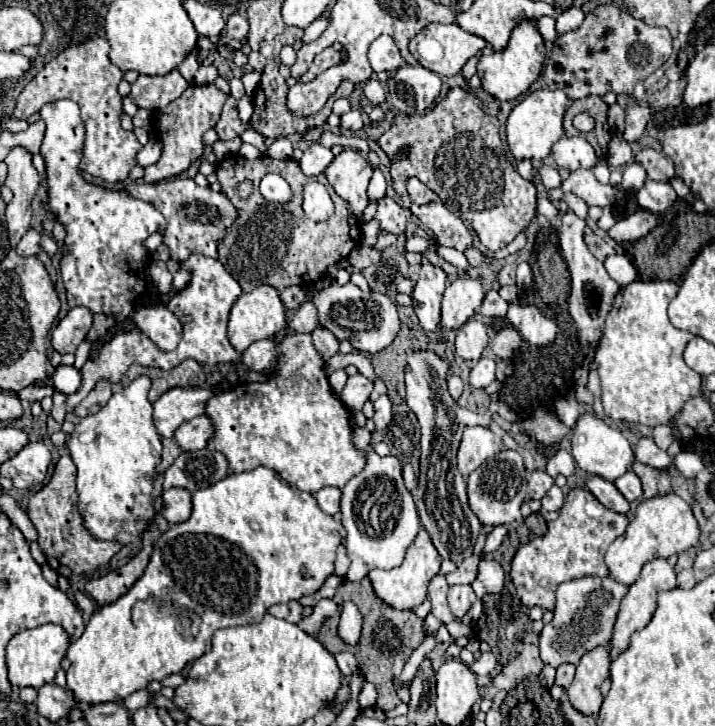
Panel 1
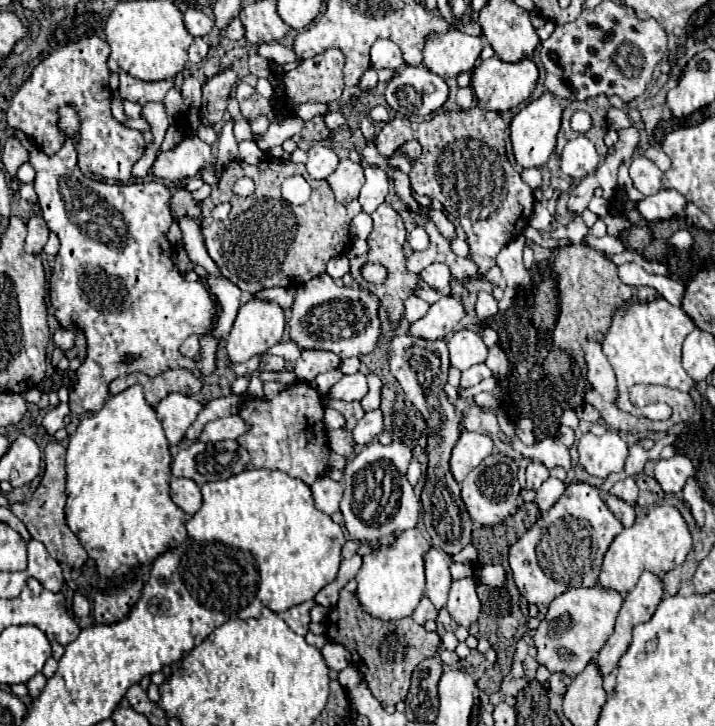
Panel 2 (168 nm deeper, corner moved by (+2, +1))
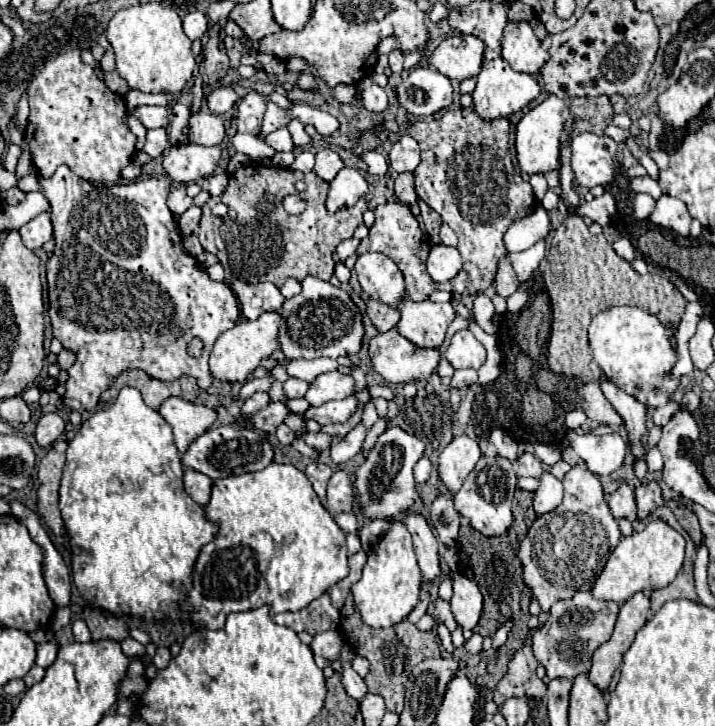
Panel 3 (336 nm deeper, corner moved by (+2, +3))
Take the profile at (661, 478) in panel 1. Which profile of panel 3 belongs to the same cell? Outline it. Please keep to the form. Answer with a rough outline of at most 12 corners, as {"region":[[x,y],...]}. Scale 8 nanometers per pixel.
{"region":[[658,482],[636,486],[638,518],[646,518],[656,506],[662,506]]}

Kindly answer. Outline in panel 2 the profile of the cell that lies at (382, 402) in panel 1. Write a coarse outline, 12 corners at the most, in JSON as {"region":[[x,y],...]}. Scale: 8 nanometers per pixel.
{"region":[[380,410],[366,412],[354,426],[354,444],[368,444],[384,430]]}

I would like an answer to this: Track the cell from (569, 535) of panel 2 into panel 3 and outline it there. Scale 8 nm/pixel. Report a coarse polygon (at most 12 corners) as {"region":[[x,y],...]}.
{"region":[[582,464],[516,550],[544,612],[590,590],[622,538]]}

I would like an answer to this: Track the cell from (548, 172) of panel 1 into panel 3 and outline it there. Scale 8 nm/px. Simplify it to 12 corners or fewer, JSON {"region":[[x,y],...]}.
{"region":[[628,238],[612,242],[616,254],[624,260],[632,260],[636,250]]}

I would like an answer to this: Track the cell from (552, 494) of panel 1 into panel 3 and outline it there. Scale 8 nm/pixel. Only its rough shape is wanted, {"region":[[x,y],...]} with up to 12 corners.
{"region":[[544,472],[534,492],[538,516],[552,512],[564,496],[562,482]]}

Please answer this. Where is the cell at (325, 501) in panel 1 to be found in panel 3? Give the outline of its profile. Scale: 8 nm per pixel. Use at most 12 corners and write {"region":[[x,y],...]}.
{"region":[[338,470],[328,480],[324,506],[332,516],[354,508],[354,486]]}

